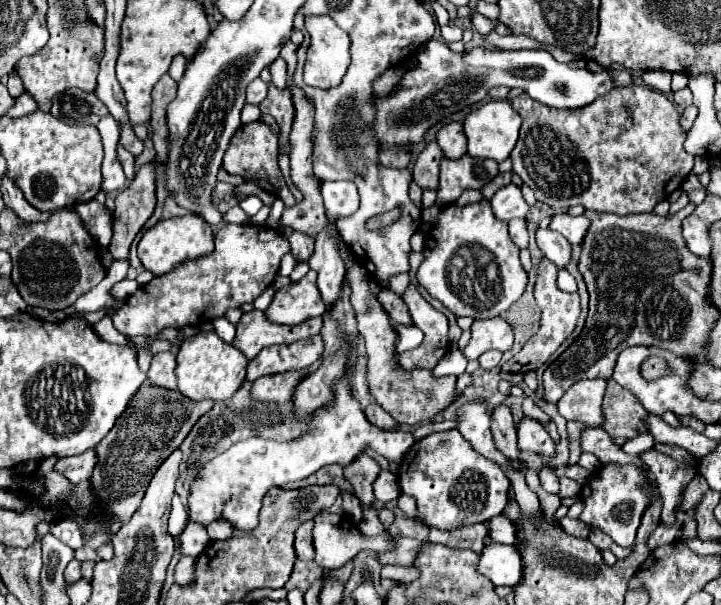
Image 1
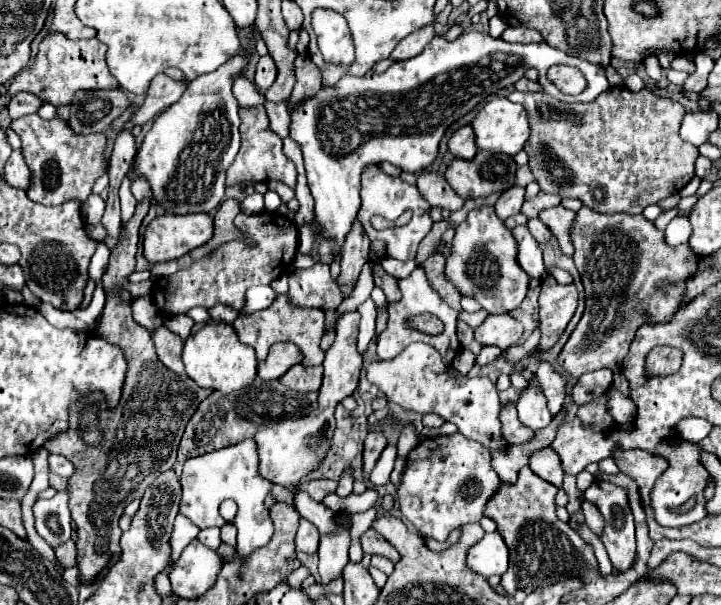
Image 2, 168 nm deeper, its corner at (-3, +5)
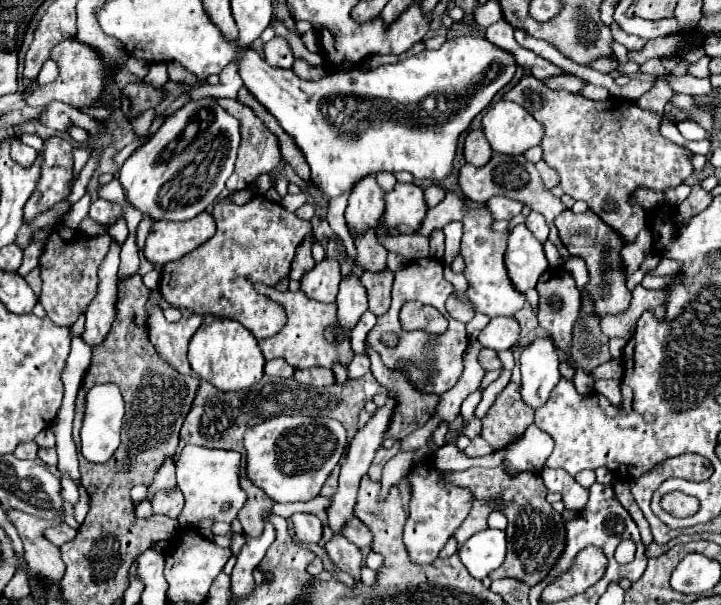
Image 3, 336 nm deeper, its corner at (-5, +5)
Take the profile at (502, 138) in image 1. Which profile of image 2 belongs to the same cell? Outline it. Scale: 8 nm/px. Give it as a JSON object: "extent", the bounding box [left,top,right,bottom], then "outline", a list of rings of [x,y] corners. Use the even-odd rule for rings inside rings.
{"extent":[471,98,529,156],"outline":[[[493,98],[487,102],[471,122],[475,130],[475,144],[479,150],[487,152],[501,152],[515,156],[519,150],[523,150],[523,144],[529,138],[529,122],[527,122],[527,112],[521,104],[513,104],[507,98]]]}

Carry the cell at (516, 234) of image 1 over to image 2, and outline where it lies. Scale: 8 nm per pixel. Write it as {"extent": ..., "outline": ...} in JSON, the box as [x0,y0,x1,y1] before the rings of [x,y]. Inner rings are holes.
{"extent":[513,226,543,278],"outline":[[[517,226],[513,228],[513,236],[519,242],[519,264],[521,268],[533,276],[533,278],[541,278],[543,276],[543,258],[541,258],[541,248],[537,244],[537,240],[531,236],[527,226]]]}

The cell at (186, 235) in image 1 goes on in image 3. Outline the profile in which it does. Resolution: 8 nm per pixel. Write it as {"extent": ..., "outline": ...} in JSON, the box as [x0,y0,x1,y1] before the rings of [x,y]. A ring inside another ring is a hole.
{"extent":[143,212,215,266],"outline":[[[201,212],[187,222],[159,220],[151,226],[143,254],[151,264],[165,266],[167,262],[179,260],[181,256],[189,254],[191,250],[207,242],[213,234],[215,220],[207,212]]]}

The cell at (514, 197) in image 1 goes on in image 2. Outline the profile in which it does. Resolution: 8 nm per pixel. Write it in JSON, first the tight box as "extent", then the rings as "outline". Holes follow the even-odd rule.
{"extent":[495,186,525,220],"outline":[[[513,186],[513,188],[505,190],[505,192],[499,196],[497,204],[495,204],[497,216],[501,216],[503,220],[507,220],[509,216],[517,214],[517,212],[521,210],[521,206],[523,206],[523,200],[525,200],[525,188]]]}

